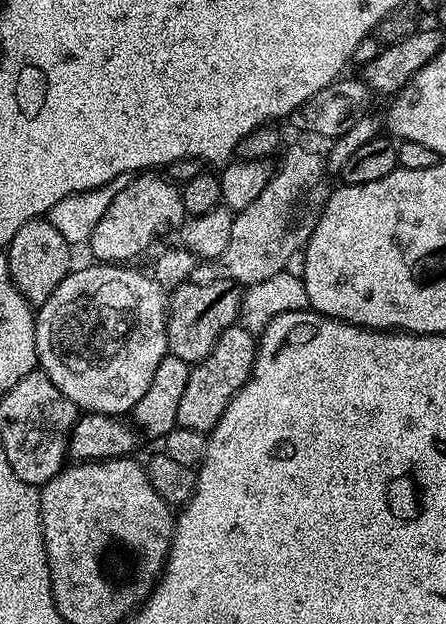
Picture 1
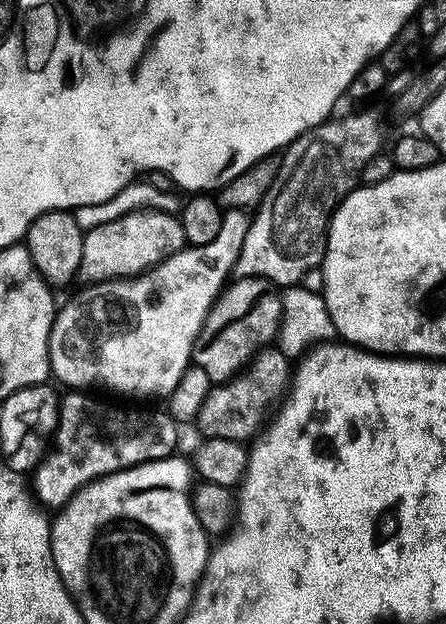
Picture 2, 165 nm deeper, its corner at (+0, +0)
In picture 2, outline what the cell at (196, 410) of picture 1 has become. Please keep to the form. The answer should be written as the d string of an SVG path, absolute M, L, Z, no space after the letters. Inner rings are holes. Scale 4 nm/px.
M269 346L257 352L238 375L213 387L206 402L202 404L198 417L198 425L200 424L201 430L205 432L203 435L208 438L251 441L265 427L270 416L268 407L275 400L280 402L288 396L293 375L293 361L286 353L281 352L279 347Z

